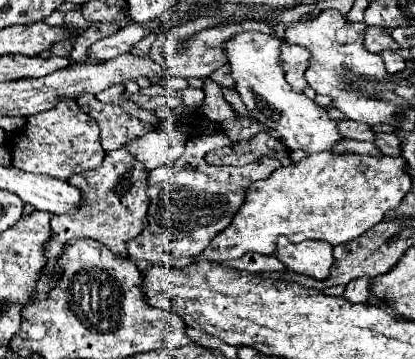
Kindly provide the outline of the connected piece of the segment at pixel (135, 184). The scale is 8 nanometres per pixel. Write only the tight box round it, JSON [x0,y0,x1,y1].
[27,149,149,303]

